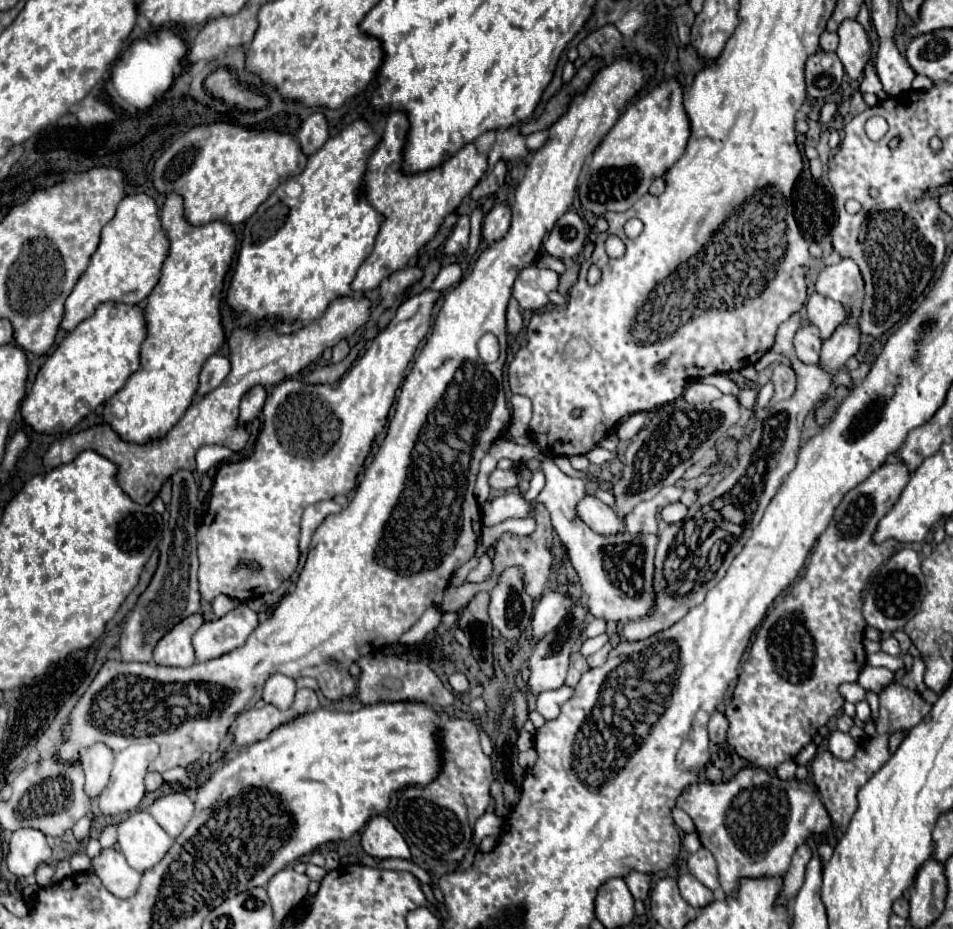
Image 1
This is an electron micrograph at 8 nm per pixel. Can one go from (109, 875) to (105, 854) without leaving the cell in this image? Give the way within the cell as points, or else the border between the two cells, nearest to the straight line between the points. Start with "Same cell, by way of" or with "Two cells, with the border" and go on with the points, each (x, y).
Same cell, by way of (110, 865)

